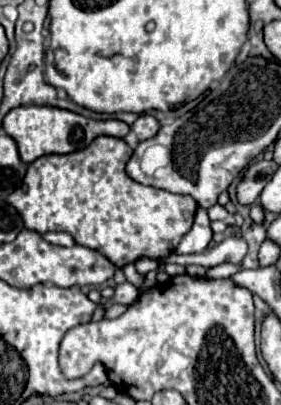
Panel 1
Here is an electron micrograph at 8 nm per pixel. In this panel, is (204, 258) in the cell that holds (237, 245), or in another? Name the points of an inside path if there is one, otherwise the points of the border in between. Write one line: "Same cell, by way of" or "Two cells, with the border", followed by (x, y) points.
Same cell, by way of (220, 253)

